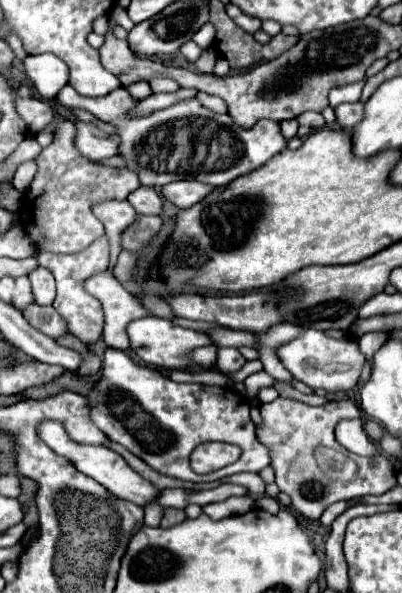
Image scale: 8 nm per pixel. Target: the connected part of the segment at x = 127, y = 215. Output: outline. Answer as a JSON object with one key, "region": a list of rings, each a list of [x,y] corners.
{"region":[[[110,200],[110,202],[96,204],[94,214],[106,228],[106,236],[108,236],[108,242],[110,242],[110,265],[108,271],[112,273],[118,254],[120,254],[120,236],[136,220],[138,212],[126,200],[124,202]]]}

